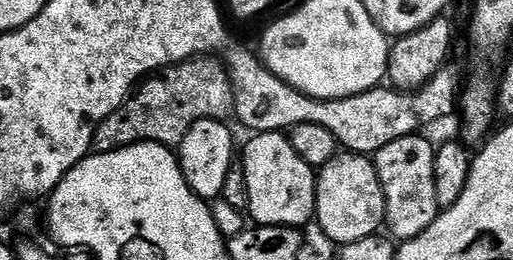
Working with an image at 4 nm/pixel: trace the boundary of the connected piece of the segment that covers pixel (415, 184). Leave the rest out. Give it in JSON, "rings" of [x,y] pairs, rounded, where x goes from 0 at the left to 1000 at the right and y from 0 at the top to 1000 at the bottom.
{"rings":[[[809,519],[772,535],[772,550],[756,550],[756,565],[727,592],[725,615],[752,769],[750,877],[762,881],[758,892],[778,931],[803,923],[854,838],[858,792],[850,765],[848,569],[848,546],[838,546],[830,519]]]}

